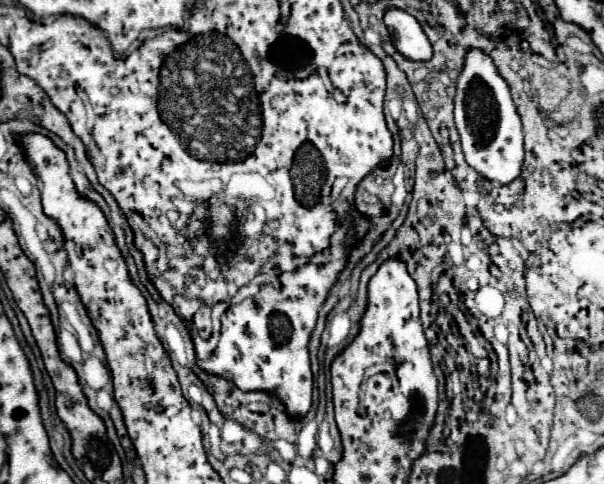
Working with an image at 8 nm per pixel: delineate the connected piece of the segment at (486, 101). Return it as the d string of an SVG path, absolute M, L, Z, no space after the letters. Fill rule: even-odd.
M468 49L464 67L456 81L454 119L462 139L462 151L466 163L482 173L490 181L502 185L514 181L520 175L524 145L522 145L522 121L512 101L508 83L504 83L492 57L480 49Z

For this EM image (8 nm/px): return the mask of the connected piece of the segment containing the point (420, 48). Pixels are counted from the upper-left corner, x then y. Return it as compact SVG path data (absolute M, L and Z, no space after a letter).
M390 7L384 13L384 23L390 31L394 47L412 61L426 61L432 57L432 45L424 35L416 17L400 11L398 7Z

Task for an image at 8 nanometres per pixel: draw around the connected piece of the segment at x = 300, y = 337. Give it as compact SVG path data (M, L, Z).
M337 216L337 218L336 218L336 220L337 220L337 222L338 222L338 223L339 223L339 224L340 224L340 225L339 225L339 227L338 227L338 228L337 228L337 230L336 230L336 231L335 231L335 232L334 232L334 233L333 233L333 235L332 235L332 236L331 236L331 239L330 239L330 246L331 246L331 247L330 247L330 254L332 254L332 255L328 255L328 256L324 256L324 255L315 255L315 263L306 263L306 265L305 265L305 263L304 263L304 262L305 262L305 261L304 261L304 260L303 260L303 259L302 259L302 258L301 258L301 259L300 259L300 258L299 258L299 257L297 257L297 256L295 256L295 255L294 255L294 254L293 254L293 251L292 251L292 244L290 244L290 243L286 243L286 244L285 244L285 245L283 245L283 246L281 246L281 247L280 247L280 248L279 248L279 249L278 249L278 250L277 250L277 251L276 251L276 252L275 252L275 253L274 253L274 254L273 254L273 255L272 255L272 256L271 256L271 257L270 257L270 258L269 258L269 259L268 259L268 261L267 261L267 262L266 262L266 263L265 263L265 264L264 264L264 265L263 265L263 266L262 266L262 268L261 268L261 270L260 270L260 272L259 272L259 274L258 274L258 276L257 276L257 277L255 277L255 278L254 278L254 279L253 279L253 280L252 280L252 281L250 281L250 282L249 282L249 283L248 283L248 284L247 284L247 285L246 285L246 286L245 286L245 287L243 287L243 288L241 288L241 289L240 289L240 290L239 290L239 292L238 292L238 293L237 293L237 295L236 295L236 305L231 305L231 304L232 304L232 302L229 302L229 304L228 304L228 303L226 303L226 309L224 309L224 312L225 312L225 311L226 311L226 313L224 313L224 315L220 315L220 319L218 319L218 321L216 321L216 317L212 317L212 312L211 312L211 318L212 318L212 323L213 323L213 331L212 331L212 325L196 325L196 323L192 323L192 319L190 319L190 323L188 323L188 321L186 321L186 319L182 319L182 320L184 320L184 321L185 321L185 322L186 322L186 324L187 324L187 327L188 327L188 329L189 329L189 330L190 330L190 332L191 332L191 336L192 336L192 340L193 340L193 345L194 345L194 349L195 349L195 353L196 353L196 357L197 357L197 359L198 359L198 365L200 365L200 367L202 367L202 369L204 369L204 371L208 371L208 373L212 373L212 375L222 375L222 373L224 373L224 371L230 371L230 373L232 373L232 375L234 375L234 385L236 385L236 387L238 387L238 389L240 389L240 391L272 391L272 393L276 393L276 395L278 395L278 397L280 397L280 399L282 399L282 401L284 401L284 405L286 405L286 409L288 409L288 413L290 413L290 415L292 415L292 417L296 417L296 419L300 419L300 417L304 417L304 415L306 415L306 413L308 413L308 409L310 409L310 405L312 405L312 371L310 371L310 359L308 359L308 339L310 339L310 333L312 333L312 329L314 329L314 325L316 325L316 317L318 317L318 309L320 309L320 305L322 305L322 303L324 303L324 301L326 301L326 295L328 295L328 289L330 289L330 287L332 287L332 285L334 285L334 283L336 283L336 277L338 277L338 273L340 273L340 271L342 271L342 269L344 269L344 265L346 265L346 259L341 259L341 258L343 258L343 257L344 257L344 256L345 256L345 255L347 255L347 253L348 253L348 249L349 249L349 247L350 247L350 246L351 246L351 245L352 245L352 244L353 244L353 243L354 243L354 242L355 242L355 239L354 239L354 236L353 236L353 235L352 235L352 234L349 234L349 233L346 233L346 232L345 232L345 231L346 231L346 227L345 227L345 226L344 226L344 227L343 227L343 226L342 226L342 225L341 225L341 221L340 221L340 219L339 219L339 217L338 217L338 216Z

